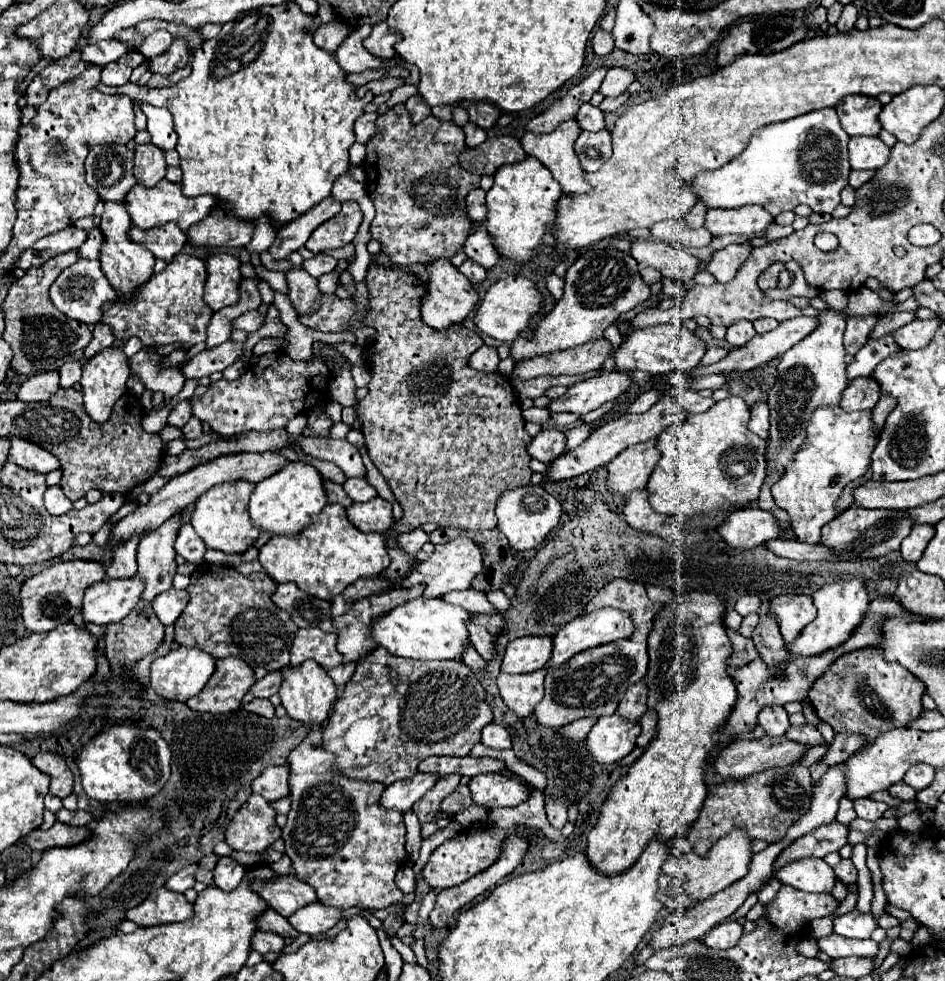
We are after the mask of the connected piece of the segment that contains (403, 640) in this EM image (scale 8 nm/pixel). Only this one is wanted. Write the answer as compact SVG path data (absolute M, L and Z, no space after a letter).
M415 598L393 608L391 612L373 616L371 638L395 656L415 660L453 660L461 658L463 644L469 638L465 628L467 616L469 614L461 606L447 604L441 598Z

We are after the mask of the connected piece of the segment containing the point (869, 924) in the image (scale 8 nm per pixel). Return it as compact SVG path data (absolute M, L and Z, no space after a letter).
M849 912L833 922L835 934L843 938L869 938L871 932L877 928L877 922L873 920L871 914L859 914L859 912Z

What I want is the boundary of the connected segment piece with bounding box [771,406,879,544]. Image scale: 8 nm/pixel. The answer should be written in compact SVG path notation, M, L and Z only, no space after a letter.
M841 406L815 408L803 446L795 452L795 460L785 470L785 476L771 488L775 502L789 512L797 540L819 544L821 528L837 516L835 500L841 490L849 482L865 476L871 466L871 454L879 440L879 432L875 430L871 410L849 414Z

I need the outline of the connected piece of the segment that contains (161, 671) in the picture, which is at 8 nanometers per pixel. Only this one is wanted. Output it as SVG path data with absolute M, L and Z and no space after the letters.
M177 648L177 650L171 650L167 656L157 658L151 664L151 688L161 698L187 702L189 698L197 696L203 690L213 670L215 670L215 658L211 654L197 648Z

